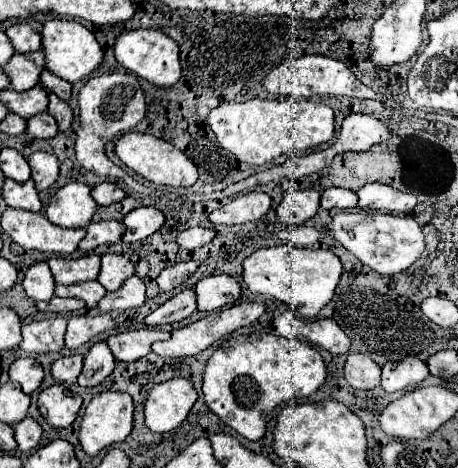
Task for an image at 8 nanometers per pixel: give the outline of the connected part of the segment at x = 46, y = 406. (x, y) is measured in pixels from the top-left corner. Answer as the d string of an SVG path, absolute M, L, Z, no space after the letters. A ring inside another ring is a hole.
M63 384L49 386L39 394L39 410L53 428L69 428L81 408L81 396Z

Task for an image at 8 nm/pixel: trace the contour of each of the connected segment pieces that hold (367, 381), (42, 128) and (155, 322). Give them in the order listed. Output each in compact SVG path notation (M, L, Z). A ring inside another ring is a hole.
M349 354L345 362L345 378L357 390L373 390L381 382L381 368L365 354Z
M49 112L35 114L27 120L27 134L33 138L53 138L57 134L57 122Z
M187 288L181 290L179 294L175 294L171 300L167 300L165 304L161 304L155 312L151 312L143 324L145 326L161 326L161 324L173 324L179 322L187 316L191 316L197 310L197 302L195 302L195 290Z

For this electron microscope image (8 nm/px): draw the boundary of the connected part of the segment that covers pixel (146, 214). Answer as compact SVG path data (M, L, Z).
M141 206L141 208L135 208L133 212L129 212L125 218L123 218L127 230L131 232L131 238L133 240L145 240L147 236L151 236L153 232L157 232L163 222L165 222L165 216L161 210L153 208L153 206Z

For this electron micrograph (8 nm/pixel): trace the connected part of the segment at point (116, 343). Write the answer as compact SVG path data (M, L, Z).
M141 328L141 330L131 330L131 332L117 334L117 336L109 336L107 344L115 360L135 362L151 352L151 344L155 340L167 340L167 338L171 338L169 332L155 330L155 328Z

